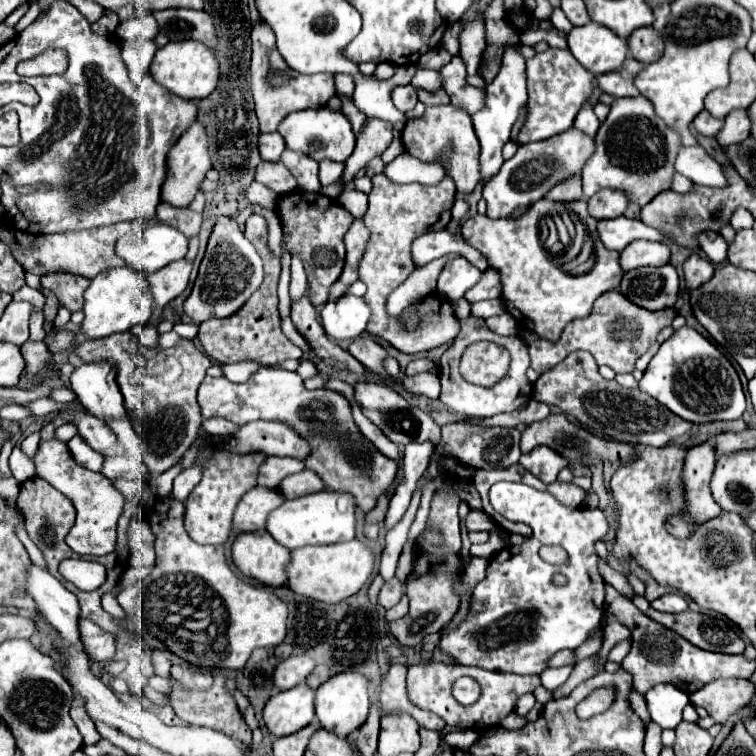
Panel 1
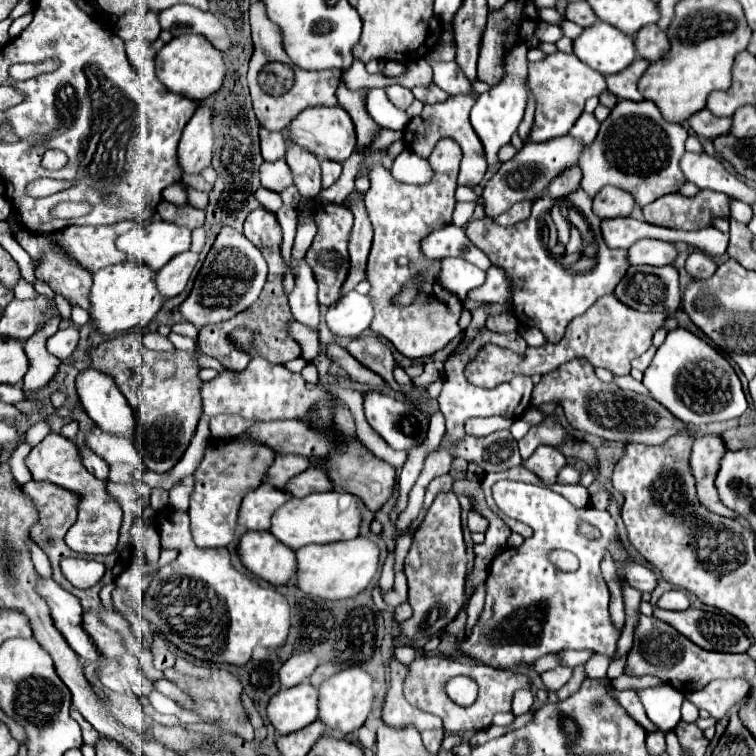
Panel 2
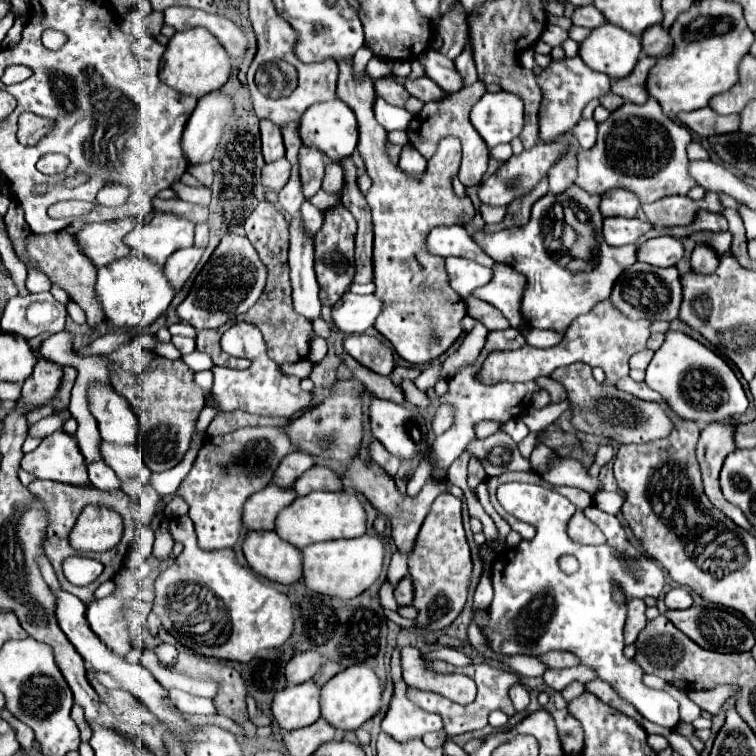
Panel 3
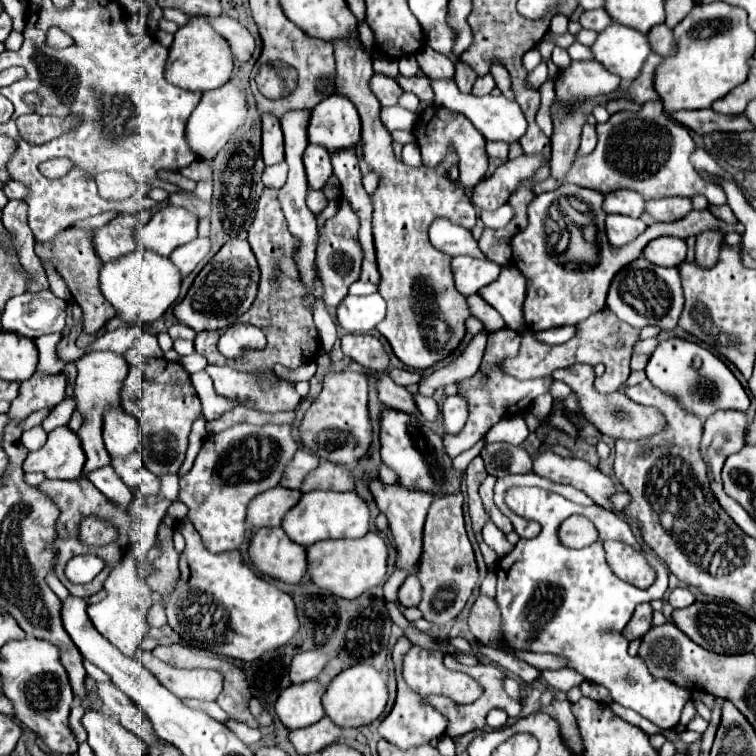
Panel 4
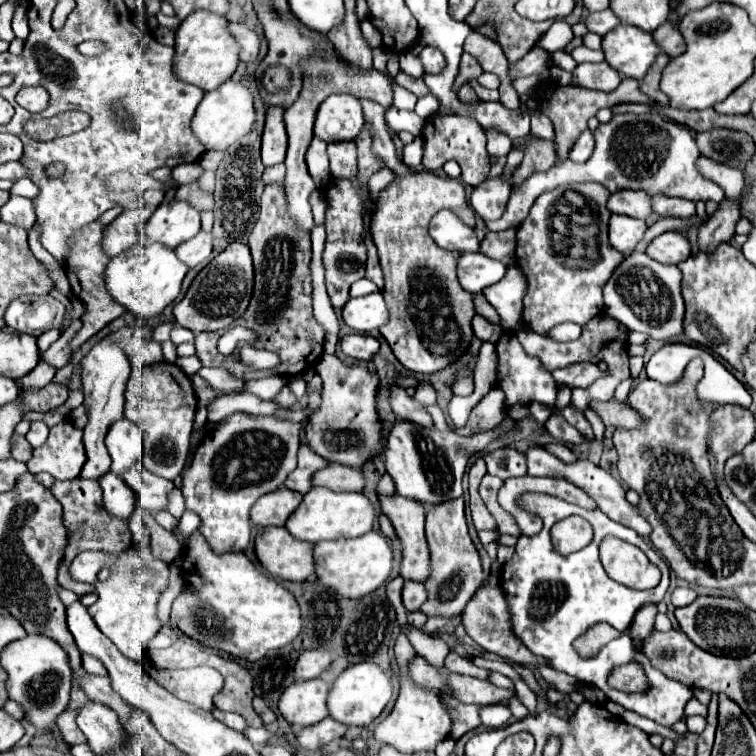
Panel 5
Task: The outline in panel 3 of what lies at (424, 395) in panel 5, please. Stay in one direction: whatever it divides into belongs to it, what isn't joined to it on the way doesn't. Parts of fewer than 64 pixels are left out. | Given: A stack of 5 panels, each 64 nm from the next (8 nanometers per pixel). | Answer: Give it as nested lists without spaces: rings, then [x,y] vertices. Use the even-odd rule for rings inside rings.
[[[476,320],[474,328],[470,332],[466,332],[460,348],[446,358],[444,370],[442,370],[442,376],[440,378],[446,380],[448,376],[452,376],[456,372],[456,368],[460,368],[464,364],[470,364],[480,354],[482,346],[484,346],[484,340],[486,340],[486,334],[488,334],[486,326],[480,320]]]

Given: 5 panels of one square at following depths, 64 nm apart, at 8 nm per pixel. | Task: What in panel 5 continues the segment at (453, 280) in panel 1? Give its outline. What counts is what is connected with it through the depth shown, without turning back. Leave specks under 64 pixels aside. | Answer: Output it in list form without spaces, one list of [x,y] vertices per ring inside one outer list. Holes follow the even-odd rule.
[[[462,254],[458,262],[458,280],[466,292],[482,292],[486,286],[496,284],[506,274],[506,266],[498,260],[476,254]]]

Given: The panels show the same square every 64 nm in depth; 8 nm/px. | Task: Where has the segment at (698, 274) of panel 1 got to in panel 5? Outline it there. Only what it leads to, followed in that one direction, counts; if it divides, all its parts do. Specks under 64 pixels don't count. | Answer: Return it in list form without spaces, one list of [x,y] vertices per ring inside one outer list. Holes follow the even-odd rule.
[[[728,200],[720,202],[720,212],[710,216],[698,230],[698,248],[702,252],[712,252],[716,244],[730,242],[730,238],[734,236],[734,224],[738,222],[738,218],[740,218],[740,212],[736,204]]]

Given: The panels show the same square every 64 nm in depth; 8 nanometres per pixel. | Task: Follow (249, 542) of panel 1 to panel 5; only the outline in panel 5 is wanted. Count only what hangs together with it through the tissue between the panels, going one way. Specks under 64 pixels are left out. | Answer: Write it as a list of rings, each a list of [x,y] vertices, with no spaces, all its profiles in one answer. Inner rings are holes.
[[[264,528],[256,534],[254,552],[262,568],[288,582],[304,582],[314,574],[314,544],[300,542],[286,528]]]

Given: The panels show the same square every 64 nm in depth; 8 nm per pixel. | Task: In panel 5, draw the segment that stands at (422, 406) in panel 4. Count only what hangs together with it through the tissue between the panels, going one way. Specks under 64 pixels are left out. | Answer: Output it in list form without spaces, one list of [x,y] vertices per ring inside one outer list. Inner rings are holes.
[[[434,404],[434,406],[426,406],[426,412],[432,416],[434,420],[434,428],[436,430],[446,430],[448,424],[446,424],[446,418],[444,418],[444,412]]]

